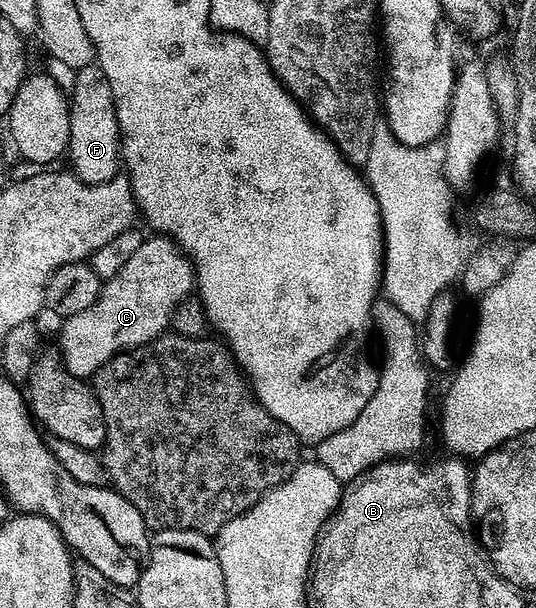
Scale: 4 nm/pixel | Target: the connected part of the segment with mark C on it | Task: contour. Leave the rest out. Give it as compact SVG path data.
M149 235L131 255L127 263L123 263L118 273L106 280L101 286L101 294L87 307L87 311L79 311L79 315L64 318L61 329L61 346L59 352L67 371L82 379L92 378L93 372L100 365L107 363L117 353L126 349L136 349L138 345L146 345L156 337L162 336L170 328L174 313L179 303L190 296L195 289L193 262L181 252L180 247L171 238L164 235Z

